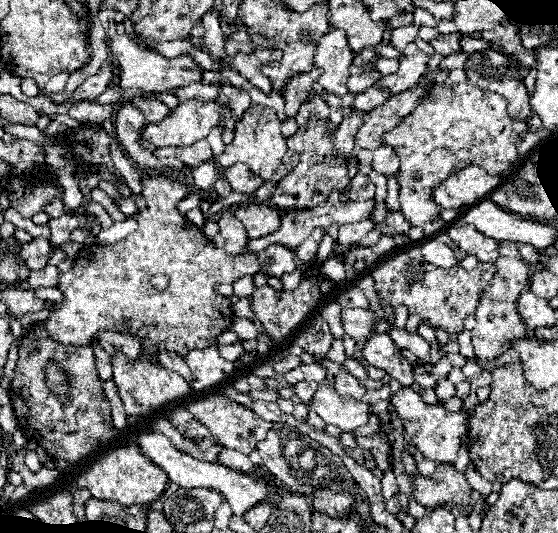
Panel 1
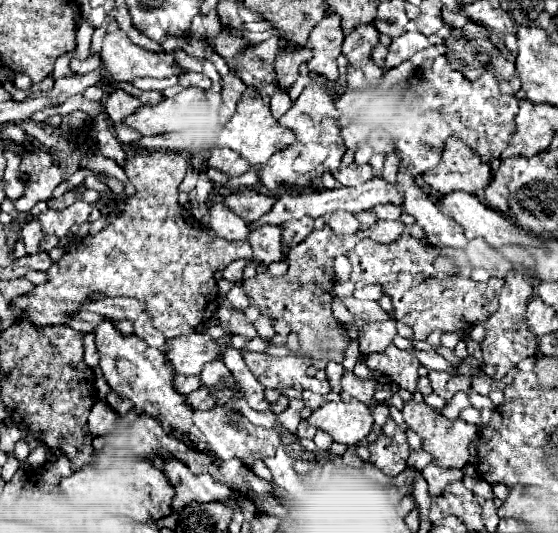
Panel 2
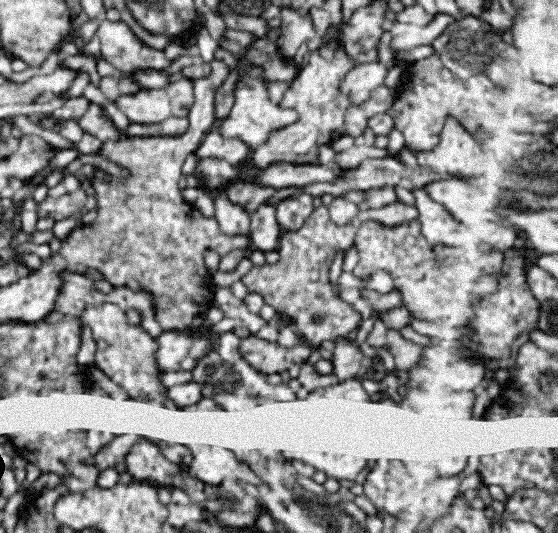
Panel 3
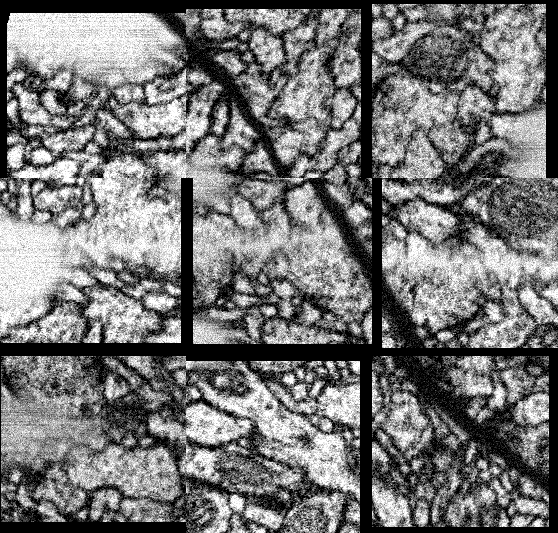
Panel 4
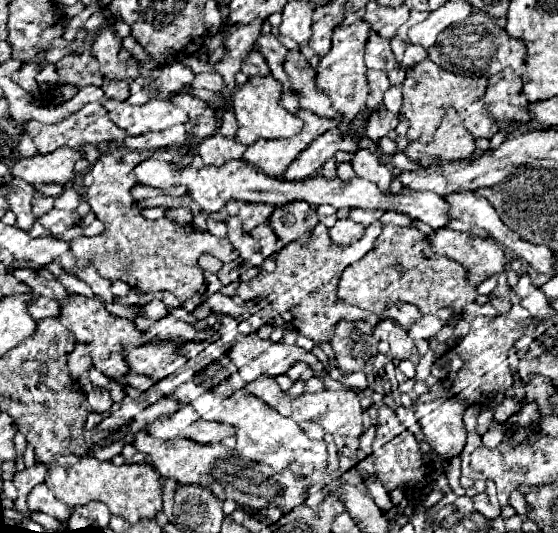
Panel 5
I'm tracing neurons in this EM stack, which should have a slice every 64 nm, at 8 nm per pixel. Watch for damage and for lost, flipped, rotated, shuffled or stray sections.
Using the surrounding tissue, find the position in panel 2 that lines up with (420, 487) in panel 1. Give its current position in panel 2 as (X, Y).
(426, 496)

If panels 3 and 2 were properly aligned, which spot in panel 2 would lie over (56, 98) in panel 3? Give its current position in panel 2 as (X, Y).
(57, 112)

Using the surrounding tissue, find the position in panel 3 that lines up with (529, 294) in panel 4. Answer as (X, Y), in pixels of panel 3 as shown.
(531, 262)

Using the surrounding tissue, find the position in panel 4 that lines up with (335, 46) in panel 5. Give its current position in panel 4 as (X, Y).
(306, 63)

